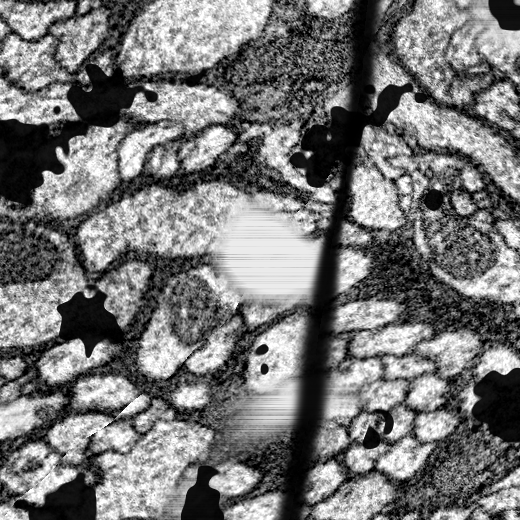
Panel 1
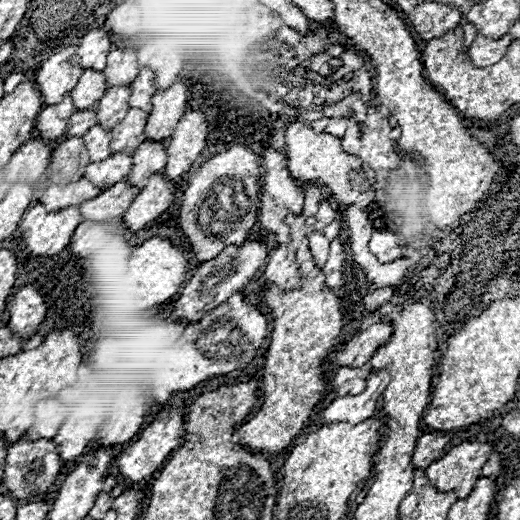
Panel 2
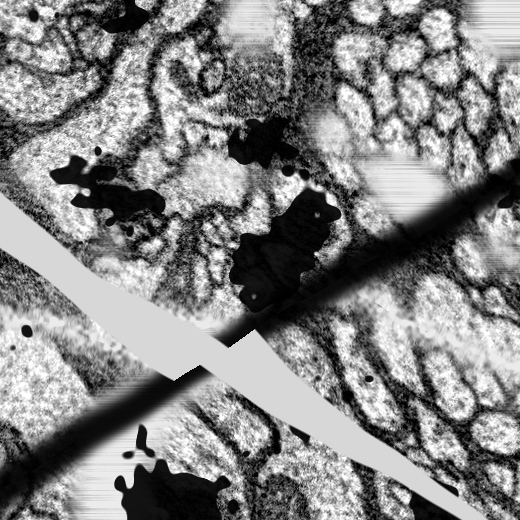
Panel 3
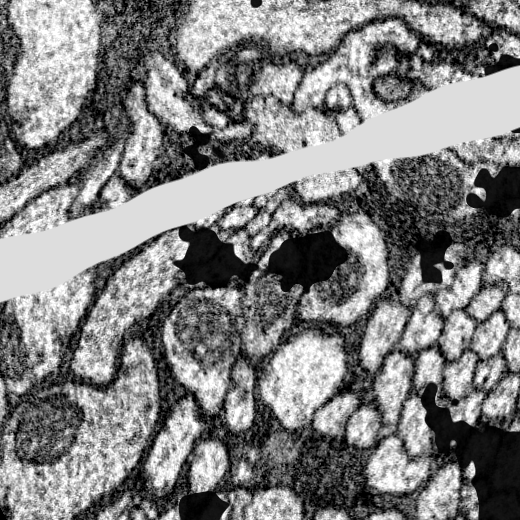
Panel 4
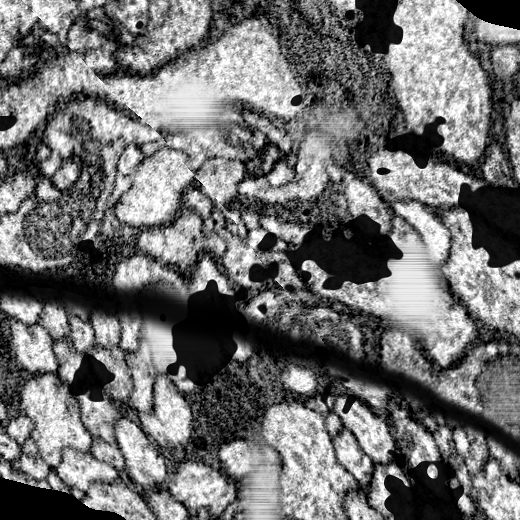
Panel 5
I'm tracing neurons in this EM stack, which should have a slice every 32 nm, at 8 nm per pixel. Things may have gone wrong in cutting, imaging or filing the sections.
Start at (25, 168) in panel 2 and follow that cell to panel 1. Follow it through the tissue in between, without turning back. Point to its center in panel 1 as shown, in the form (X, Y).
(321, 481)

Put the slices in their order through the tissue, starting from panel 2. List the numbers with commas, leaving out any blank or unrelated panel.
2, 1, 5, 3, 4

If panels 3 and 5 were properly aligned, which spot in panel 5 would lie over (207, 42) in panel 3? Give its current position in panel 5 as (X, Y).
(40, 161)

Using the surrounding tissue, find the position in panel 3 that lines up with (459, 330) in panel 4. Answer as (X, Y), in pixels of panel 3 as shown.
(393, 136)

